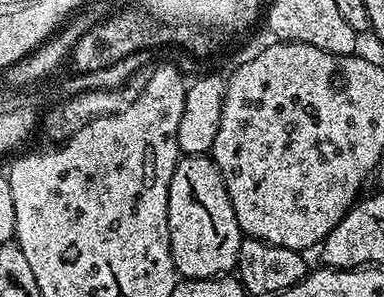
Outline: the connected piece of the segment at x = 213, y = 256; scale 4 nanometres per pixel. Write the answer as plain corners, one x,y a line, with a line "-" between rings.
188,154
180,157
169,180
169,244
176,275
183,278
217,278
235,270
244,232
237,224
225,180
211,157

